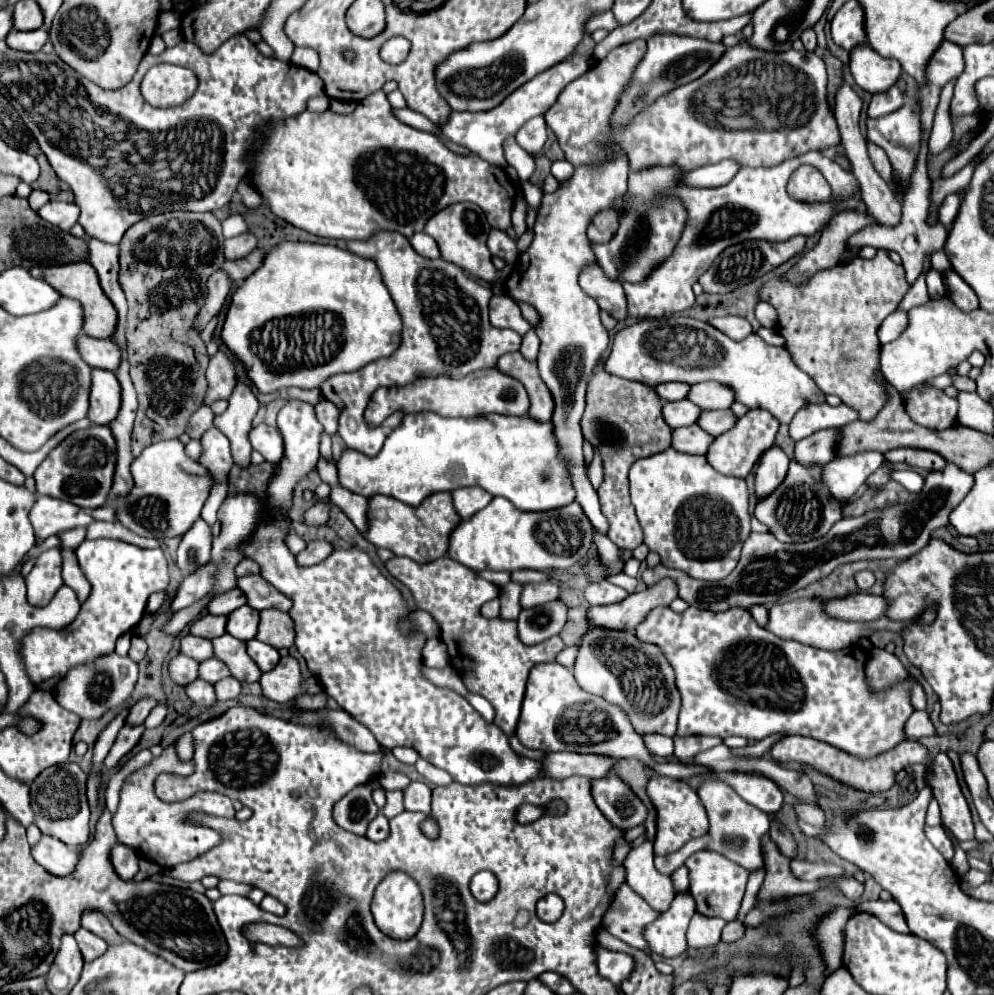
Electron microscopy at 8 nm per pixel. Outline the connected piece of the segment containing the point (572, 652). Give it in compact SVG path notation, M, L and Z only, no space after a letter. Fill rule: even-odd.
M574 645L574 647L566 647L560 655L558 655L558 663L560 665L564 665L566 669L572 669L574 667L574 663L576 663L576 655L578 655L578 645Z

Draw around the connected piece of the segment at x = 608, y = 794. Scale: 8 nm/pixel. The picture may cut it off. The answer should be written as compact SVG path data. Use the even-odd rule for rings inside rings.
M616 773L590 781L590 791L596 807L604 813L608 821L618 827L630 829L642 825L648 817L646 805L634 795L628 783L624 783Z

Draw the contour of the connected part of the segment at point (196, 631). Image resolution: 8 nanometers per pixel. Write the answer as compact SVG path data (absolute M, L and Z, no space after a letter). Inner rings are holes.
M202 615L200 619L196 619L196 623L192 623L190 633L192 635L200 635L206 639L214 639L226 633L226 621L228 617L218 617L218 615Z

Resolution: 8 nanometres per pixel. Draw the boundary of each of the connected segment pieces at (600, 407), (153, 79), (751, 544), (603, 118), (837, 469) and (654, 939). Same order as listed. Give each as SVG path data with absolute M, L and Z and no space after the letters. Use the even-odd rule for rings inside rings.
M602 367L596 369L596 375L588 383L586 393L586 411L582 417L582 433L592 445L600 447L604 461L604 483L598 491L602 513L610 523L608 537L620 549L636 549L642 543L642 527L636 519L634 505L630 503L628 493L628 471L636 459L656 455L670 447L672 429L662 417L664 399L658 397L656 389L638 383L608 375Z
M156 65L144 75L140 91L152 107L174 107L196 91L196 75L188 69Z
M946 465L944 471L930 473L926 477L924 489L910 505L894 503L882 509L868 511L862 517L840 519L824 539L814 539L808 543L780 543L772 537L772 533L752 533L744 543L740 563L722 581L704 583L664 565L646 567L642 579L648 587L652 587L660 579L668 577L678 585L680 599L684 599L692 607L708 611L726 611L728 607L750 609L754 605L780 603L794 591L824 579L838 565L854 563L860 559L908 559L916 555L928 545L932 531L948 525L948 515L972 489L972 483L972 475L960 471L956 465ZM720 587L726 589L726 597L720 597Z
M636 39L632 43L626 43L626 45L620 45L616 49L612 49L604 59L598 59L582 77L574 79L558 97L558 101L546 111L546 123L548 127L554 131L558 143L560 143L560 149L564 151L566 155L566 161L570 161L574 167L580 167L580 165L590 165L590 167L596 167L598 165L604 165L612 155L614 151L622 151L628 159L628 165L630 165L630 171L642 171L642 169L650 169L650 167L680 167L680 169L696 169L696 167L702 167L702 165L710 165L710 163L720 163L724 159L736 159L742 167L762 167L762 165L772 165L772 163L782 163L784 159L792 159L792 155L802 155L802 153L808 153L808 151L820 151L820 149L826 149L826 147L836 147L840 143L840 133L838 133L838 127L836 127L836 119L834 115L830 113L828 109L828 101L826 101L826 65L824 61L814 53L814 51L784 51L784 53L766 53L766 51L756 51L754 47L746 47L746 41L740 41L736 47L730 47L722 57L720 61L716 61L710 71L706 71L700 79L692 81L692 83L686 83L682 87L676 87L672 89L670 93L658 97L652 107L648 105L646 109L642 109L626 127L612 127L612 113L616 109L616 105L620 103L620 95L624 93L626 85L630 83L632 79L632 73L634 69L638 67L638 63L642 61L646 53L646 41L644 39Z
M862 451L846 457L836 457L824 467L824 483L828 485L832 497L842 503L856 493L856 489L884 463L884 453Z
M678 893L670 909L646 927L644 937L650 949L664 957L676 957L686 951L686 929L694 913L694 899L688 893Z

